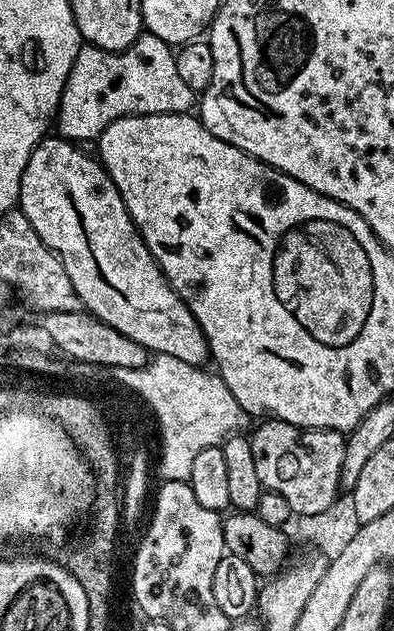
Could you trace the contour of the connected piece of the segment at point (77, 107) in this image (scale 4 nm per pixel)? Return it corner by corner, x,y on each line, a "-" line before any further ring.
142,33
125,51
104,51
98,47
82,46
75,65
67,77
61,104
57,110
55,127
60,138
70,141
100,139
103,129
111,121
128,115
155,113
186,114
194,106
195,92
179,77
174,48
159,37

